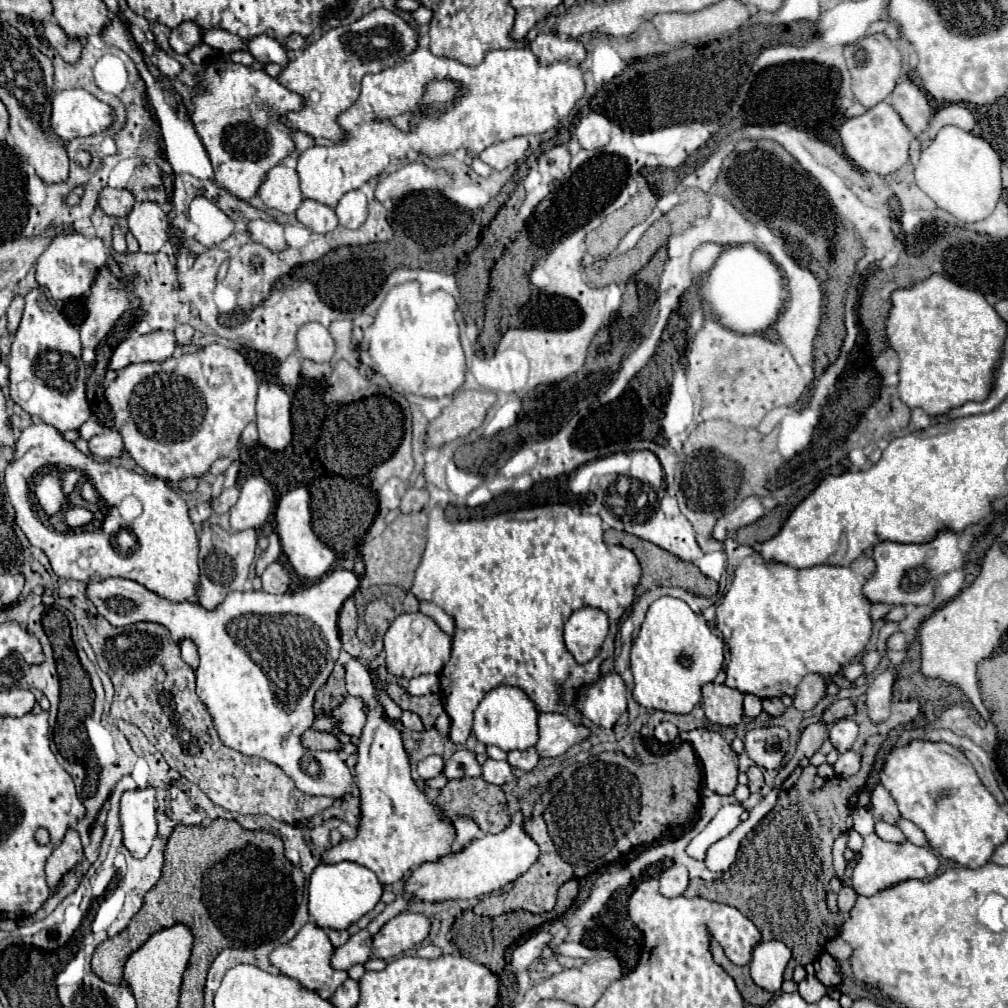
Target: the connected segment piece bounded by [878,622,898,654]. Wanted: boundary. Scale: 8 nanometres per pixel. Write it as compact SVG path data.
M886 622L878 634L878 652L886 652L886 640L898 630L898 624L896 622Z

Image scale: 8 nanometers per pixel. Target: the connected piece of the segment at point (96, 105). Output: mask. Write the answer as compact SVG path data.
M76 88L52 96L52 128L62 140L102 134L114 124L114 108Z

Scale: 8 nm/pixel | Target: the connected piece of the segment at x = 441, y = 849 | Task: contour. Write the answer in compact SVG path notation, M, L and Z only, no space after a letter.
M352 658L346 664L346 686L348 694L364 702L366 724L358 742L358 762L354 766L356 784L360 788L360 824L356 838L342 840L340 844L324 850L322 862L356 862L372 870L380 884L394 884L410 874L420 864L438 860L440 856L452 852L454 844L454 824L444 820L438 804L430 802L426 794L414 784L410 774L408 754L402 746L400 730L388 722L384 706L378 702L378 692L374 688L372 676L362 660Z

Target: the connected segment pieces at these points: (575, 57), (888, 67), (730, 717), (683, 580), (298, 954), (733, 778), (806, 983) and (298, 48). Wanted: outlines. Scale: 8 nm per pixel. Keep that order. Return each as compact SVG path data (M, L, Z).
M538 34L536 40L530 44L532 52L540 58L540 62L550 64L556 60L568 62L582 62L586 58L586 44L572 40L572 38L558 38L550 34Z
M872 34L872 36L858 40L856 44L846 46L844 56L846 56L848 68L850 68L850 74L852 74L854 98L862 106L874 108L878 102L882 102L894 90L896 80L902 72L902 60L900 60L898 48L884 34Z
M704 684L702 706L712 724L736 726L742 720L742 694L726 684Z
M606 530L604 542L606 544L622 544L624 548L632 550L638 556L640 566L642 566L642 578L638 584L638 592L644 592L652 586L678 586L678 588L690 590L698 596L716 596L716 592L718 592L718 584L712 578L704 576L698 566L694 566L692 562L680 560L678 556L672 556L670 552L664 552L662 548L656 548L656 544L648 544L646 540L636 540L636 536L628 536L628 532L620 532L620 530Z
M308 922L288 944L282 944L272 950L270 964L276 966L280 970L280 974L298 980L302 988L308 988L308 990L316 992L320 998L328 1000L336 992L336 988L348 978L348 972L334 970L330 966L332 952L334 952L334 948L326 936L326 930L318 928L314 922Z
M690 730L680 732L682 742L692 744L696 756L704 768L706 786L720 794L730 796L738 784L738 754L730 748L730 744L714 730Z
M806 976L798 986L798 992L806 1002L818 1002L822 996L826 996L826 986L816 976Z
M292 34L292 36L288 36L288 40L286 40L286 48L288 48L290 52L302 52L302 50L306 48L306 38L300 36L300 34Z

